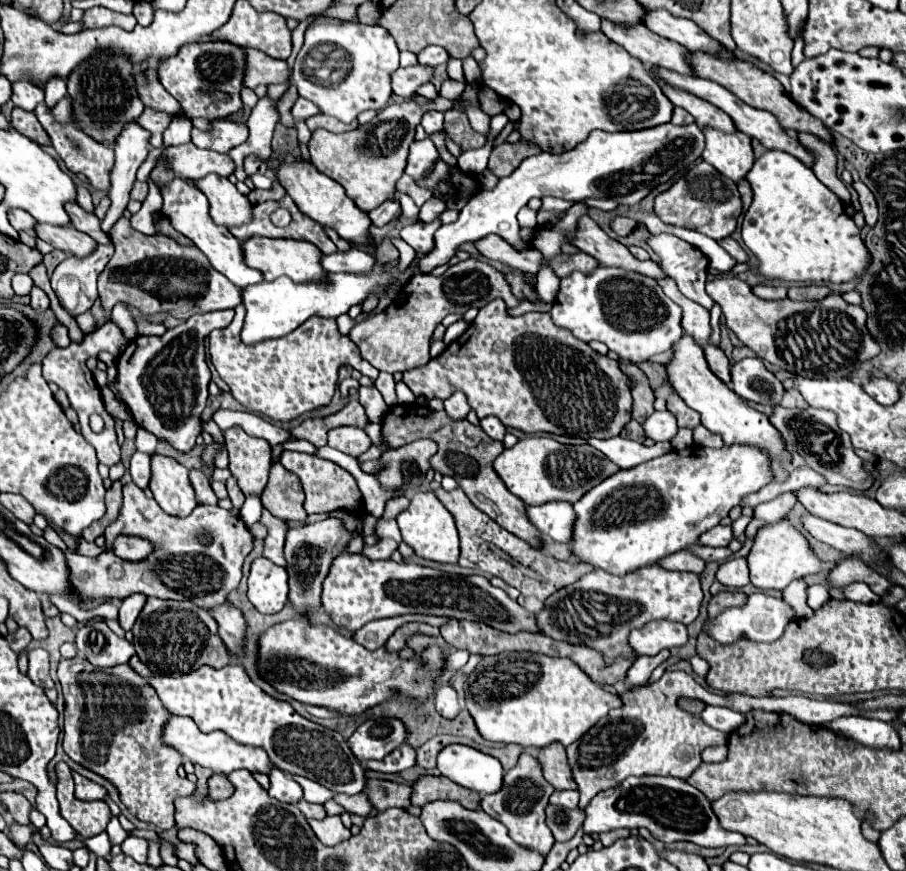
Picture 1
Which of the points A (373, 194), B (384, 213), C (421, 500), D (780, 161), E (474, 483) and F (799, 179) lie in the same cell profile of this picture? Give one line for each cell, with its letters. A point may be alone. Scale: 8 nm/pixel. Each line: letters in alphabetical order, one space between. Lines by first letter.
A
B
C
D F
E

